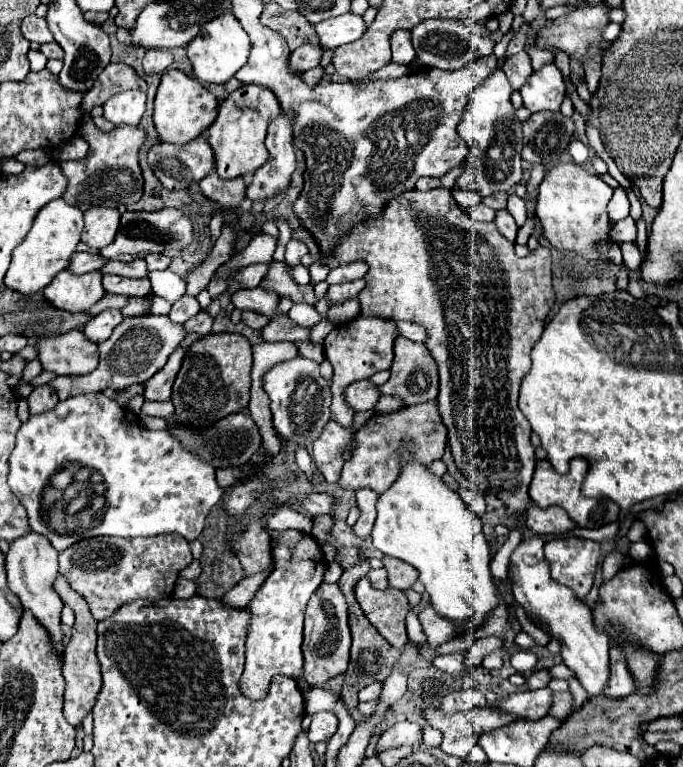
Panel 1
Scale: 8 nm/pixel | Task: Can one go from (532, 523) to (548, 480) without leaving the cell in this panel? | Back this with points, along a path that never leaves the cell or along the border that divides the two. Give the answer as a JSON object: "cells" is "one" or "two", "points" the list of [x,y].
{"cells":"two","points":[[532,503],[541,508],[551,506],[563,507],[577,526]]}

